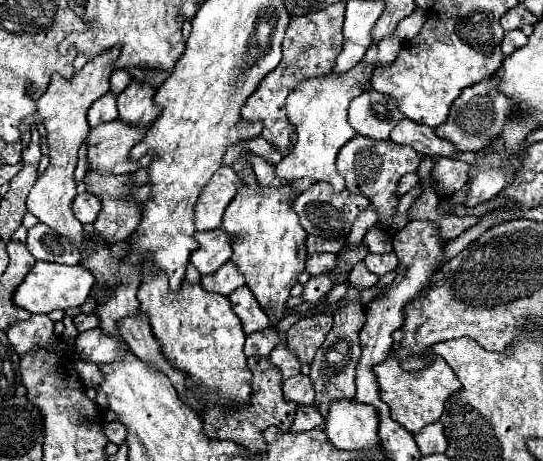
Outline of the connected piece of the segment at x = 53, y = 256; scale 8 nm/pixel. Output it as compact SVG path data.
M38 222L28 230L26 246L36 260L58 262L58 264L78 264L78 250L60 234L56 234L50 226Z

